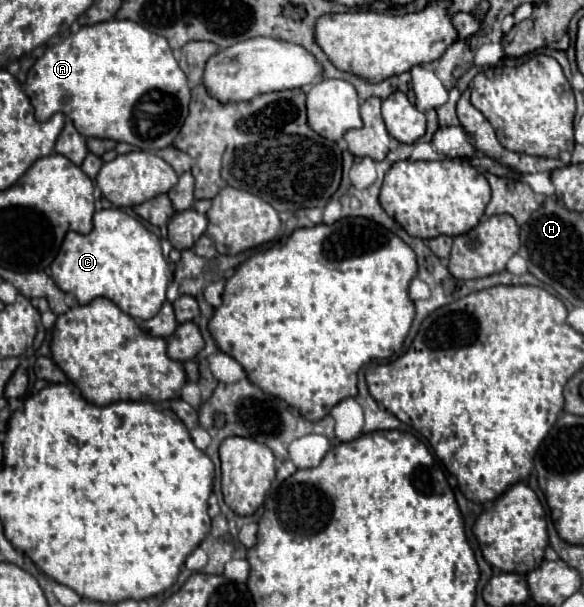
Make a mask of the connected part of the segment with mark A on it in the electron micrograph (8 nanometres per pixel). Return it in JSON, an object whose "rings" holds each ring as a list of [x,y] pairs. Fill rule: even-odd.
{"rings":[[[111,19],[81,27],[77,33],[71,33],[59,43],[47,47],[45,55],[29,69],[23,91],[35,109],[37,121],[47,121],[53,113],[61,111],[75,123],[83,137],[125,141],[141,147],[143,151],[159,151],[173,145],[183,121],[187,119],[187,105],[191,97],[187,77],[173,57],[167,39],[127,19]]]}

